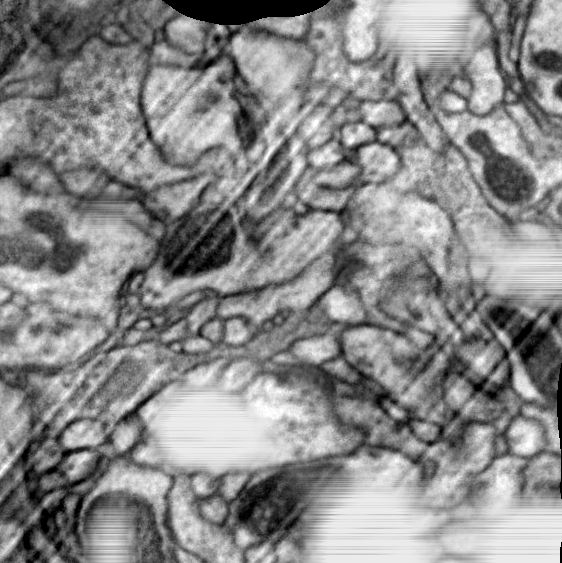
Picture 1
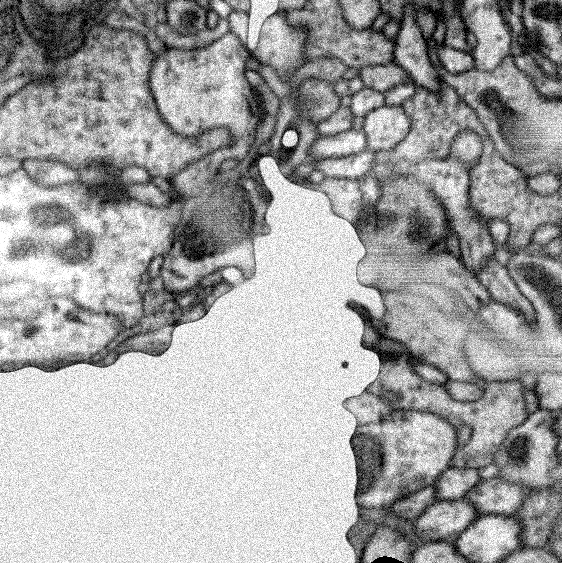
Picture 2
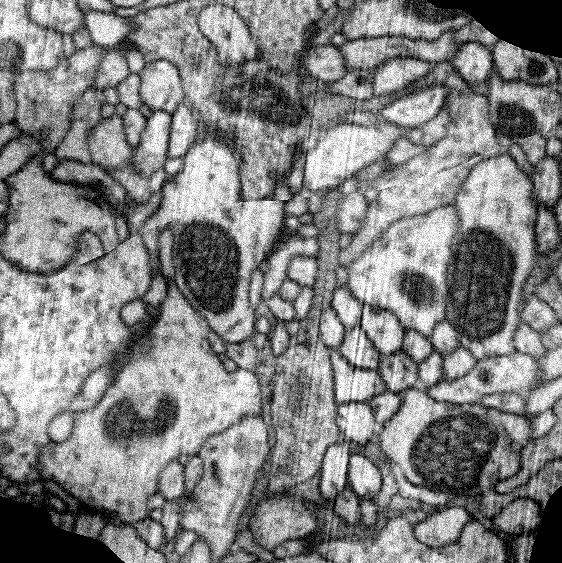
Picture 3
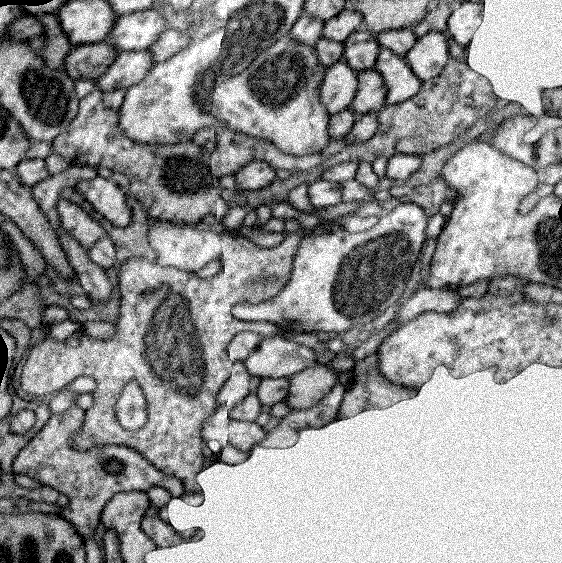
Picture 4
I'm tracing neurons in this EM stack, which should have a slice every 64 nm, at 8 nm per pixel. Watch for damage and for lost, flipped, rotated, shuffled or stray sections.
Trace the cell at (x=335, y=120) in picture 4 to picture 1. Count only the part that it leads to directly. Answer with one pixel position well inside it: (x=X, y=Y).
(x=240, y=373)

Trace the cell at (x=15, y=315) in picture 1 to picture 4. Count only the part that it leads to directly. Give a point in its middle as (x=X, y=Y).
(x=552, y=174)

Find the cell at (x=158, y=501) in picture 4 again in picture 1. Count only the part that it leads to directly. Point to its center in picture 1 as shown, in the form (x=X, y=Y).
(x=450, y=101)

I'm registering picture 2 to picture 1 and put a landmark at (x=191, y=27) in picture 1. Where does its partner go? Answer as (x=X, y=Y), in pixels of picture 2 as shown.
(x=193, y=6)

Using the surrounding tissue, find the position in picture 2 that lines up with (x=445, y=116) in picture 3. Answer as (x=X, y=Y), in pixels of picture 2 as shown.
(x=487, y=392)

